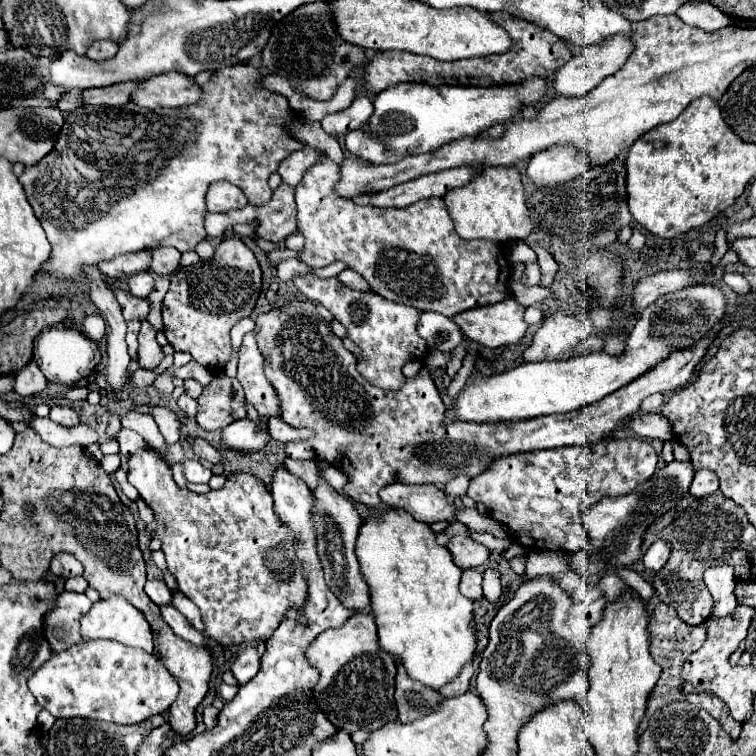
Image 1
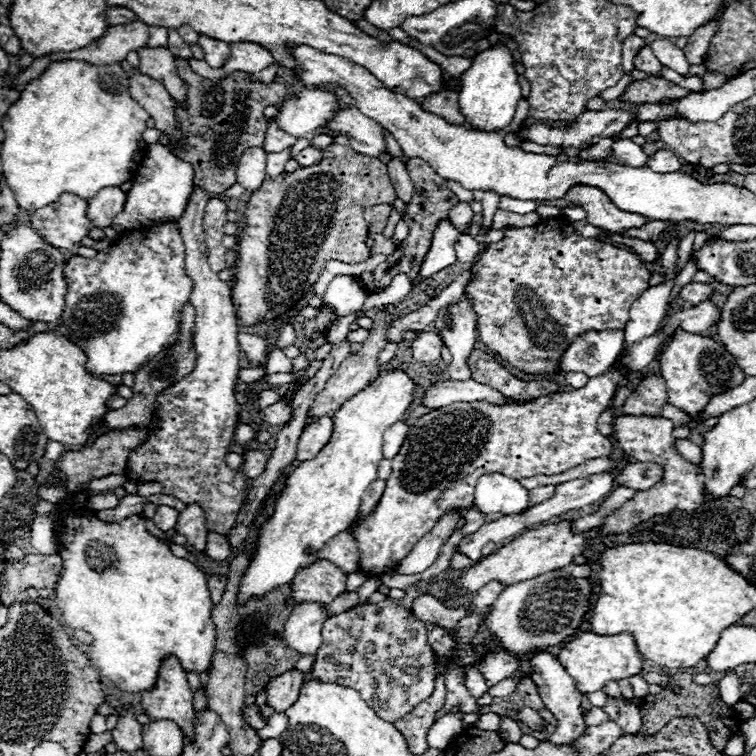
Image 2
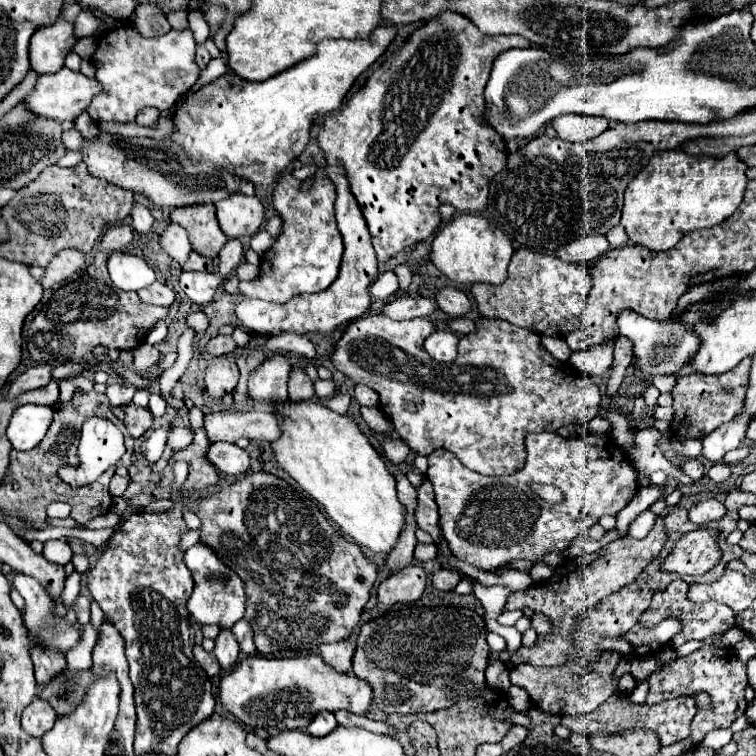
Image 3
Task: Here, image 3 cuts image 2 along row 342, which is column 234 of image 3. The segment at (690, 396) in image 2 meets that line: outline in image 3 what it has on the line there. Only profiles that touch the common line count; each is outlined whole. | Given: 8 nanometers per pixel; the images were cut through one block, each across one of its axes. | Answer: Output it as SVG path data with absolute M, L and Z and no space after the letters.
M318 654L300 658L246 656L232 672L220 678L218 688L222 710L252 728L306 730L310 720L322 710L348 710L364 716L372 704L372 686L368 682L336 672Z

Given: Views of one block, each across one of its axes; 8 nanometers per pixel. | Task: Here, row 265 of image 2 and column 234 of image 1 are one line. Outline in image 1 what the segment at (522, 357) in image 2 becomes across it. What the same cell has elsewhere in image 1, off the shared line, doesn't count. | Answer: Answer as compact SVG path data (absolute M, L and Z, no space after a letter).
M138 450L128 460L128 482L140 492L140 498L152 508L154 522L148 524L152 538L162 540L168 572L176 578L178 592L188 596L202 614L204 632L224 646L252 644L262 638L268 640L278 624L284 620L286 610L306 600L306 582L302 566L294 556L290 530L274 514L274 500L270 490L250 472L228 476L224 488L210 490L208 494L194 494L178 488L172 480L170 466L154 450Z

